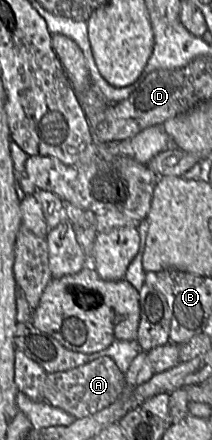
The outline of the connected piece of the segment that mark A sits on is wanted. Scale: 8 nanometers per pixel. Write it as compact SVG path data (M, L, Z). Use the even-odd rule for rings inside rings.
M103 356L66 371L47 373L44 400L64 410L75 419L81 419L113 404L121 397L125 386L125 375L111 358Z

